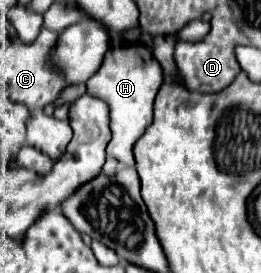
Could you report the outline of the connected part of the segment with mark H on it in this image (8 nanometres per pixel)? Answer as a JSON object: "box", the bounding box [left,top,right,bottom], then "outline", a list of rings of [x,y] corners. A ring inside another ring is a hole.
{"box":[87,41,163,167],"outline":[[[131,41],[121,47],[111,47],[105,53],[97,75],[87,81],[87,93],[93,97],[103,99],[109,105],[109,127],[111,127],[111,141],[107,145],[107,155],[117,159],[125,167],[133,167],[133,143],[143,135],[145,127],[153,121],[153,101],[159,93],[163,83],[163,71],[157,59],[151,55],[151,49],[143,43]]]}

